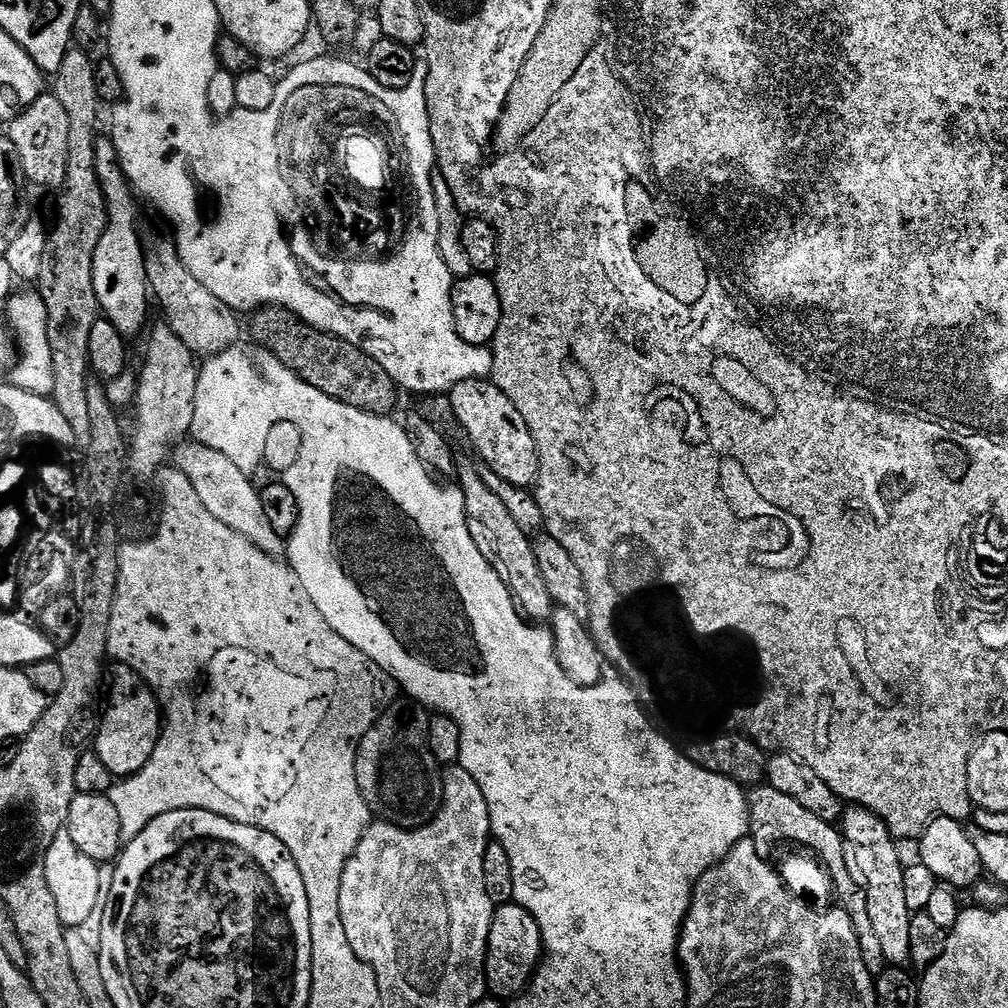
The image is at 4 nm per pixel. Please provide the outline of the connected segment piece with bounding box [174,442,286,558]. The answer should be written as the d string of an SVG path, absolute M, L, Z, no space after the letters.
M181 442L174 449L174 466L190 478L190 484L197 491L198 498L202 498L202 506L206 506L206 510L210 510L210 514L218 518L218 522L230 526L230 530L254 542L254 546L258 546L258 550L268 556L280 558L285 555L285 537L274 534L274 526L270 526L262 506L260 488L252 485L253 477L238 470L238 466L234 466L234 462L226 458L226 454L210 450L210 446L205 444Z

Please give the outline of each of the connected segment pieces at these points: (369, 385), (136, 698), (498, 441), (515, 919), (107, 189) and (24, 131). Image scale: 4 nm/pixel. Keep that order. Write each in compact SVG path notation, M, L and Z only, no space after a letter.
M258 308L251 313L250 319L253 338L265 344L267 355L292 369L295 376L346 406L354 406L375 416L393 415L398 395L396 383L390 374L386 374L386 370L382 370L382 366L378 366L378 362L374 362L374 358L370 358L370 354L334 334L303 324L285 308Z
M119 662L113 663L106 672L106 692L108 688L108 705L98 716L98 727L94 732L94 751L98 758L110 770L113 777L132 776L146 762L150 762L150 754L154 754L154 746L160 737L162 727L158 717L158 708L154 693L145 684L135 668L128 668Z
M488 378L458 382L447 393L446 399L452 407L453 414L456 415L457 422L460 423L461 430L468 435L473 450L484 459L483 467L494 470L494 474L498 474L498 478L506 482L514 482L514 486L531 489L540 473L540 455L530 434L530 426L526 426L526 418L518 414L518 406L514 406L514 402L510 402L510 398L506 398L506 394L498 390L498 386Z
M515 902L497 907L492 914L488 953L484 959L487 991L496 999L505 1002L519 996L532 983L543 954L542 930L538 930L538 922L534 922L534 914L530 914L530 910Z
M110 138L97 139L96 169L102 194L108 201L108 225L102 234L102 242L98 242L98 250L94 250L94 294L100 304L103 319L109 320L124 337L133 338L143 330L148 318L148 300L150 304L144 244L136 229L137 197L120 168L118 150Z
M41 94L22 114L18 114L7 125L6 134L10 142L14 142L14 150L18 150L18 168L24 171L24 176L32 184L40 188L63 189L66 178L66 162L70 150L70 121L66 118L66 110L62 102L54 94Z

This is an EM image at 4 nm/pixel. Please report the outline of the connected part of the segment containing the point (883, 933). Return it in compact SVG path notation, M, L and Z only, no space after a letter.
M859 806L849 807L843 813L842 835L844 857L850 874L855 880L866 882L863 885L866 910L870 914L870 923L874 926L874 935L882 946L885 961L894 968L908 968L912 962L910 922L914 913L910 906L906 906L906 893L902 882L906 864L905 861L900 861L900 852L896 849L897 841L880 816L875 816L870 809Z

